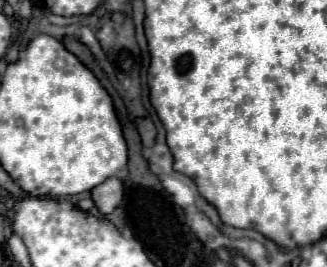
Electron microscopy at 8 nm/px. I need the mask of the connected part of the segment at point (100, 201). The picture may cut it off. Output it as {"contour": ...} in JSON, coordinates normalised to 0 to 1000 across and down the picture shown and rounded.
{"contour":[[[346,667],[346,674],[327,674],[327,682],[303,689],[297,704],[278,712],[278,742],[284,742],[297,787],[315,809],[339,801],[376,749],[376,689],[370,689],[370,674]]]}

